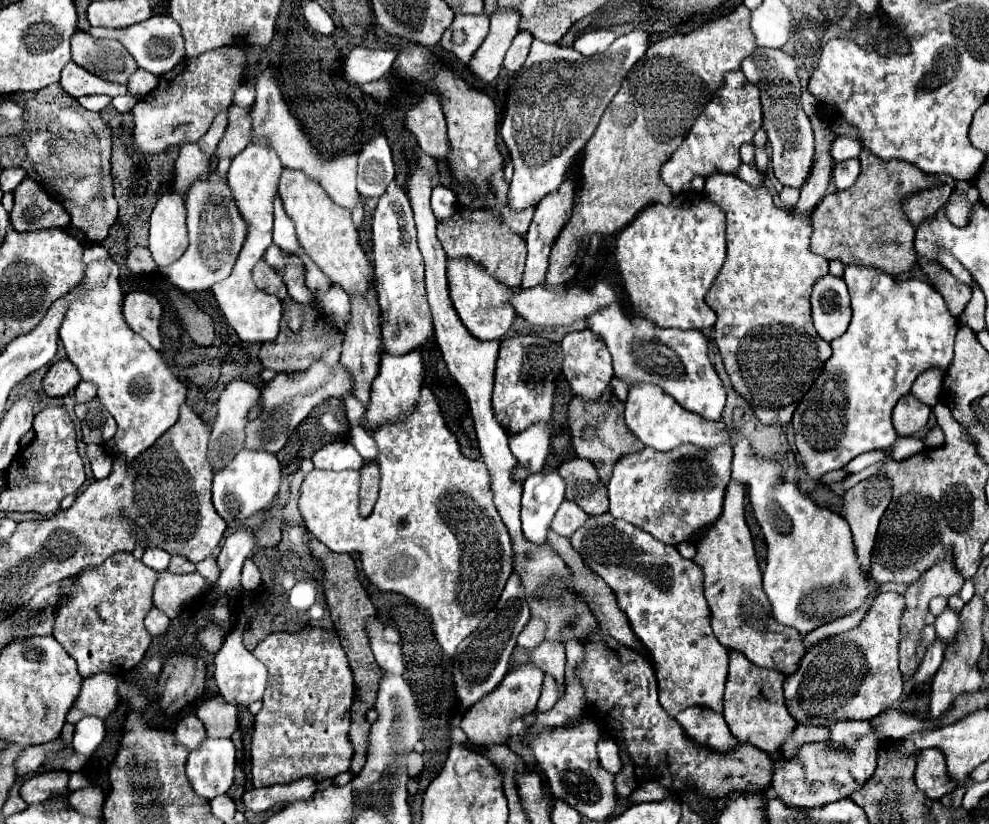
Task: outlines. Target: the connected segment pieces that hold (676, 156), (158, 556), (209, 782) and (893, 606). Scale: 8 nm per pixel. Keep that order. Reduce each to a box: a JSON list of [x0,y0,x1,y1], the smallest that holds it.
[[661,70,763,194],[143,548,169,572],[187,738,237,798],[785,592,903,726]]

